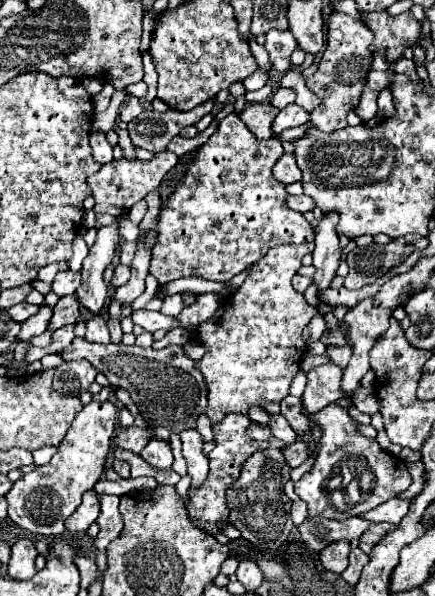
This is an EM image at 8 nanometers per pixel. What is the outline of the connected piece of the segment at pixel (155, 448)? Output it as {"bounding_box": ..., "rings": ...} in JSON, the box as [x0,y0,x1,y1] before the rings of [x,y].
{"bounding_box":[141,440,173,468],"rings":[[[151,440],[143,452],[141,458],[145,462],[149,462],[155,468],[171,468],[173,464],[173,454],[171,454],[171,444],[169,442],[161,442],[161,440]]]}

